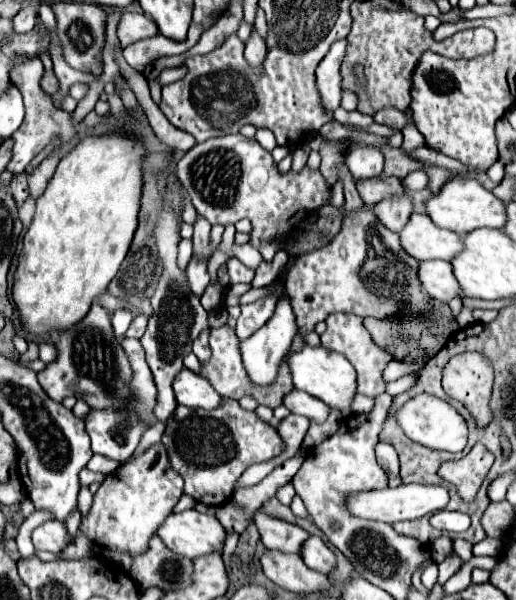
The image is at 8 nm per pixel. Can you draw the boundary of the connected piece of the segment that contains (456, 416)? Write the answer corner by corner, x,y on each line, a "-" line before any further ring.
419,394
405,402
397,410
397,424
401,426
404,433
420,444
437,450
447,450
447,452
461,452
467,446
467,422
465,418
445,400
429,396
429,394

